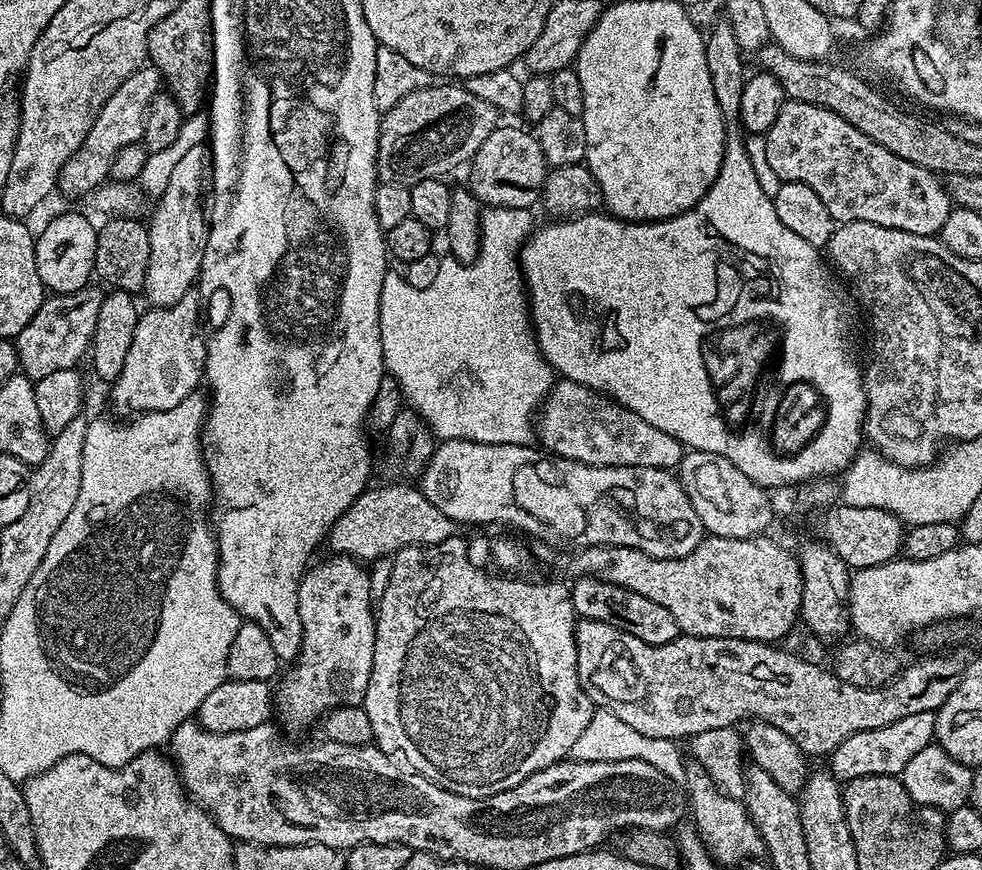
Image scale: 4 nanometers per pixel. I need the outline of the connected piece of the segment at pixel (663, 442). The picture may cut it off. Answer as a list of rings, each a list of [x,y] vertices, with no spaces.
[[[557,379],[534,420],[539,443],[553,456],[590,466],[650,466],[675,469],[685,454],[678,438],[650,426],[634,410],[573,380]]]

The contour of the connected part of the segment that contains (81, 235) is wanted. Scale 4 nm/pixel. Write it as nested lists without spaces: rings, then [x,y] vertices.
[[[64,212],[56,216],[35,237],[36,265],[49,293],[73,292],[89,287],[96,267],[97,225],[91,224],[80,212]]]

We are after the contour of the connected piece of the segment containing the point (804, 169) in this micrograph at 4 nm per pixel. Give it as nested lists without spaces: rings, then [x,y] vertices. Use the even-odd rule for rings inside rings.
[[[785,99],[774,126],[770,126],[763,137],[774,174],[778,174],[781,182],[802,182],[810,186],[810,190],[822,198],[837,225],[874,222],[874,226],[890,226],[919,236],[936,236],[942,226],[946,226],[946,218],[950,218],[954,205],[937,173],[914,166],[914,162],[906,162],[906,158],[898,158],[898,154],[890,154],[886,146],[878,146],[878,142],[866,138],[862,130],[854,130],[854,126],[850,126],[846,118],[838,118],[834,110],[826,110],[810,102]]]

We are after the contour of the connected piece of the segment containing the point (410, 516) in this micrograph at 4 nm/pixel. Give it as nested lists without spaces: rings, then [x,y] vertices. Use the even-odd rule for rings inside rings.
[[[408,482],[385,485],[385,488],[369,487],[348,507],[342,518],[334,522],[326,537],[327,547],[332,547],[333,553],[371,562],[383,556],[393,557],[411,544],[437,544],[457,535],[456,521],[446,518],[446,514],[442,514],[419,487]]]

